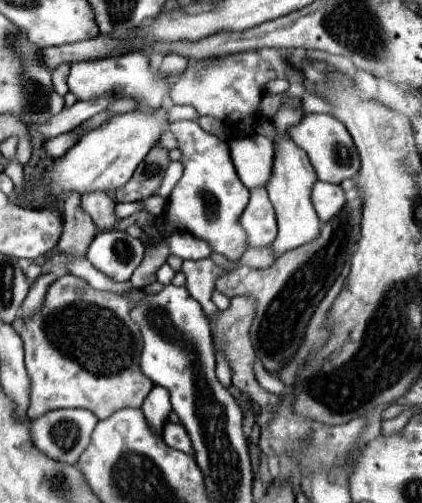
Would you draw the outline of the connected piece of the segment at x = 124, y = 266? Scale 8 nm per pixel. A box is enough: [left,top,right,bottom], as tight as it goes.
[88,230,144,282]

